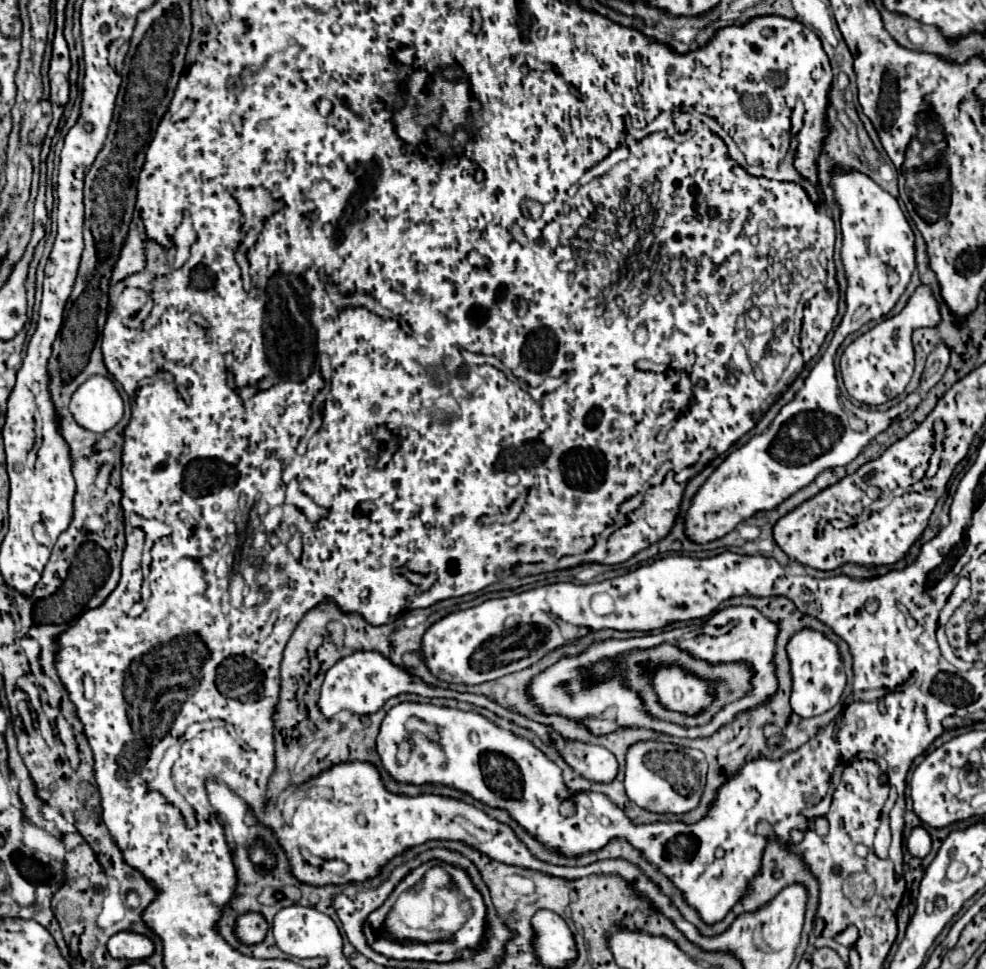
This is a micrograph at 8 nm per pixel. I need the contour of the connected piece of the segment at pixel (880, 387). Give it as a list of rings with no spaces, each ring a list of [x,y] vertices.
[[[920,285],[900,315],[878,323],[874,329],[854,339],[840,357],[840,373],[848,395],[866,405],[880,405],[904,393],[904,387],[908,385],[914,371],[914,349],[910,343],[912,329],[934,327],[938,319],[938,303],[934,301],[930,289],[926,285]]]

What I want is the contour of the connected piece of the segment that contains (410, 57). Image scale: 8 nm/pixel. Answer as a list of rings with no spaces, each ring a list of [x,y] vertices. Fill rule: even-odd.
[[[406,46],[393,56],[393,63],[402,66],[412,67],[415,59],[416,49],[413,46]]]

